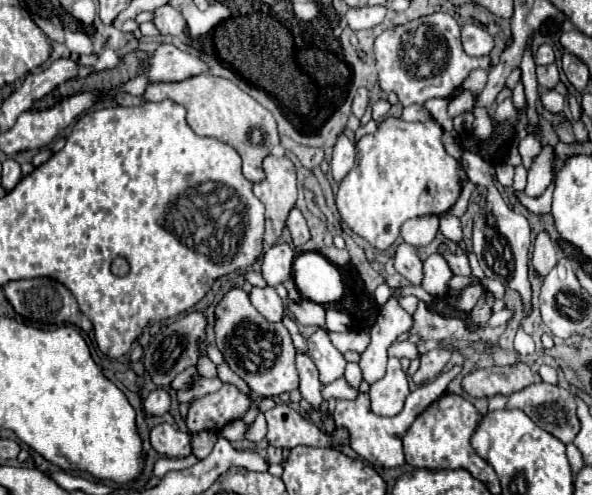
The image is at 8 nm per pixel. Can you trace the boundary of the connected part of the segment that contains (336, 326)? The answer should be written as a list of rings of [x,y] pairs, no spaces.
[[[327,309],[327,315],[325,315],[325,329],[329,331],[349,331],[349,315],[347,313],[341,313],[341,311],[335,311],[335,309]]]

